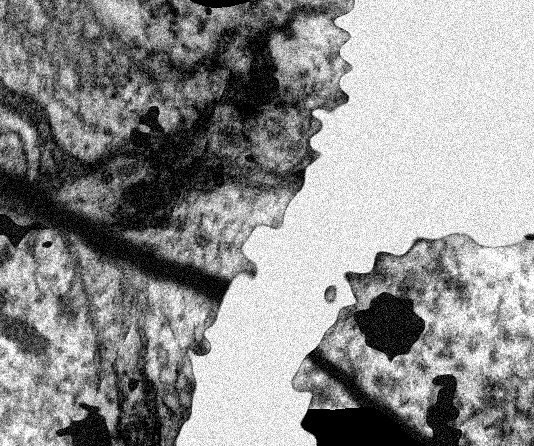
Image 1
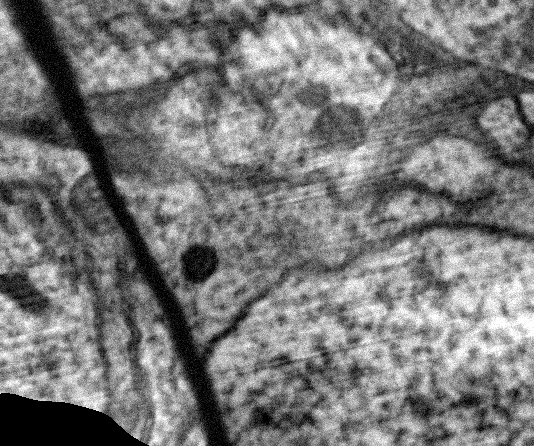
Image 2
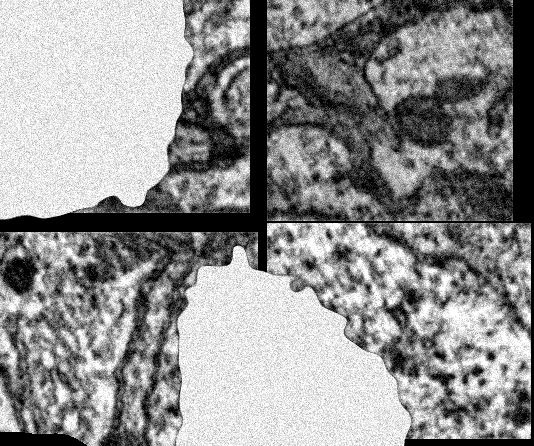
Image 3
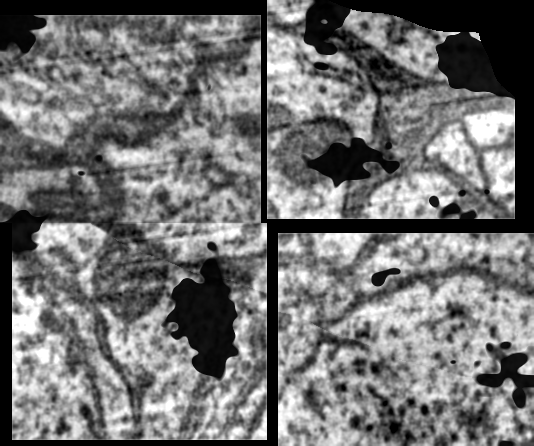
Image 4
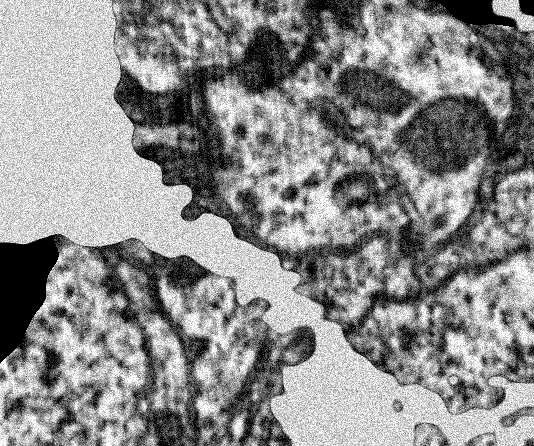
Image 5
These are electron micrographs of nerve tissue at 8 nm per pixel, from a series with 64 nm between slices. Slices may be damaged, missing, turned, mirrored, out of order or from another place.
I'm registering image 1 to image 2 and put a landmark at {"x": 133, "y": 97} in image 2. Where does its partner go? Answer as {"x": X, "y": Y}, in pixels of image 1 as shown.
{"x": 164, "y": 139}

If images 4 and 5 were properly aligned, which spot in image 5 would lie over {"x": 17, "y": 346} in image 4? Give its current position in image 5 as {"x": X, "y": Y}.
{"x": 72, "y": 306}

